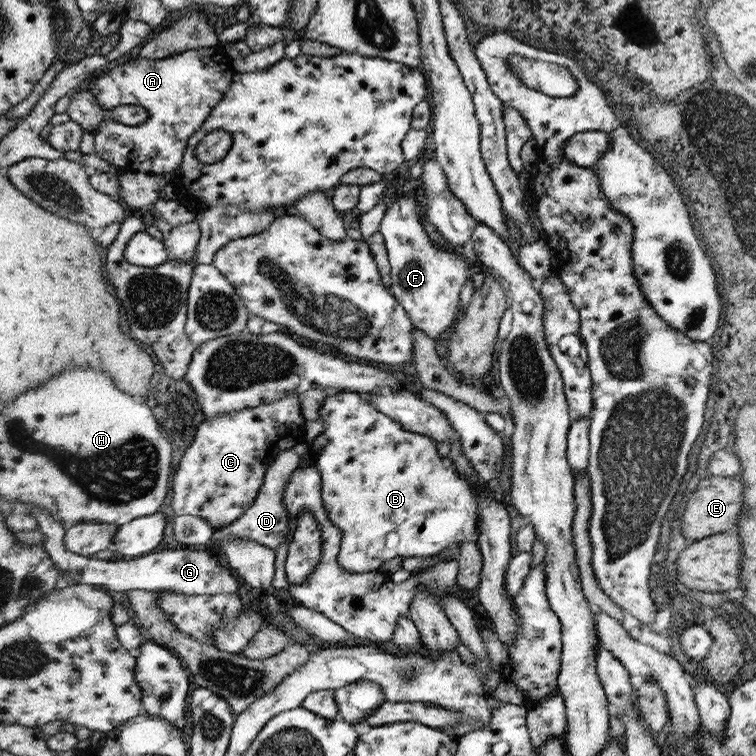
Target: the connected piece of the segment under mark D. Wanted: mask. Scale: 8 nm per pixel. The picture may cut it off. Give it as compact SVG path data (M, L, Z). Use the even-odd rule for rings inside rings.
M300 442L296 446L286 450L284 453L278 454L270 465L269 472L266 473L264 485L261 486L261 492L258 494L253 505L238 518L237 521L231 523L222 529L216 529L212 542L218 546L222 546L223 542L230 536L250 539L251 541L262 543L271 549L278 548L281 544L287 542L289 533L289 514L283 503L283 496L286 485L290 479L290 475L298 468L301 456L309 452L311 442Z

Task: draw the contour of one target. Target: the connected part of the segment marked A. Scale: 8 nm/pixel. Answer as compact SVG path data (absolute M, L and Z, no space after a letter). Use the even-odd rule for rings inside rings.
M222 46L212 48L189 50L162 60L142 58L139 56L118 65L109 73L97 78L91 83L89 90L98 97L99 103L104 108L115 109L124 105L143 106L150 111L150 118L141 125L130 126L126 123L116 123L112 118L107 118L96 135L96 152L119 166L126 173L172 173L183 166L189 142L213 116L214 109L226 98L230 85L233 84L232 59L226 55Z

